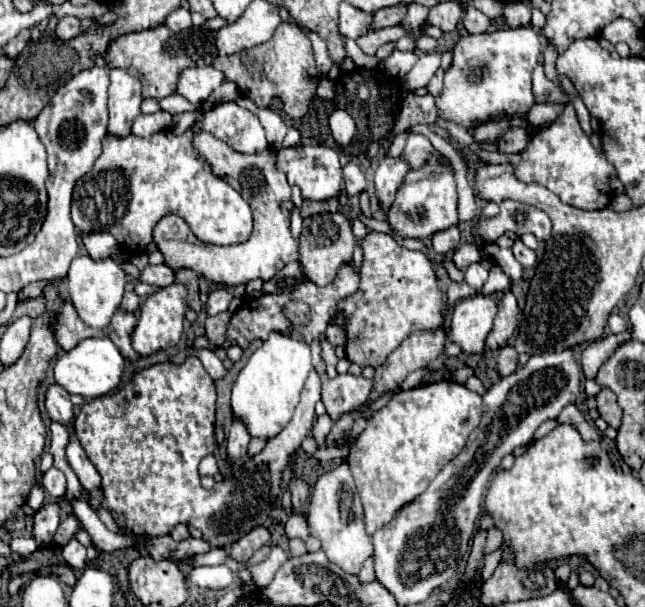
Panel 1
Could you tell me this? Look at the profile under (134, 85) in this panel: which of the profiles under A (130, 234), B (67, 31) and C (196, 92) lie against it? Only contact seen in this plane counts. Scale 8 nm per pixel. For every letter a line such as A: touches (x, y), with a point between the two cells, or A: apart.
A: touches (118, 136)
B: apart
C: apart

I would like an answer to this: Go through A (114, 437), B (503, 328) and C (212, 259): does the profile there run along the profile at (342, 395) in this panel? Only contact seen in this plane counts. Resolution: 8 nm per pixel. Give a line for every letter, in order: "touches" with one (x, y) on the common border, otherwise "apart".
A: touches (321, 381)
B: apart
C: apart

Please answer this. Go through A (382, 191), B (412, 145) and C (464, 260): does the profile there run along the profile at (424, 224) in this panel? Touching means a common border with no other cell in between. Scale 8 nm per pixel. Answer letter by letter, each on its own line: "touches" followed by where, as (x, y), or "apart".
A: touches (397, 190)
B: touches (424, 162)
C: apart

